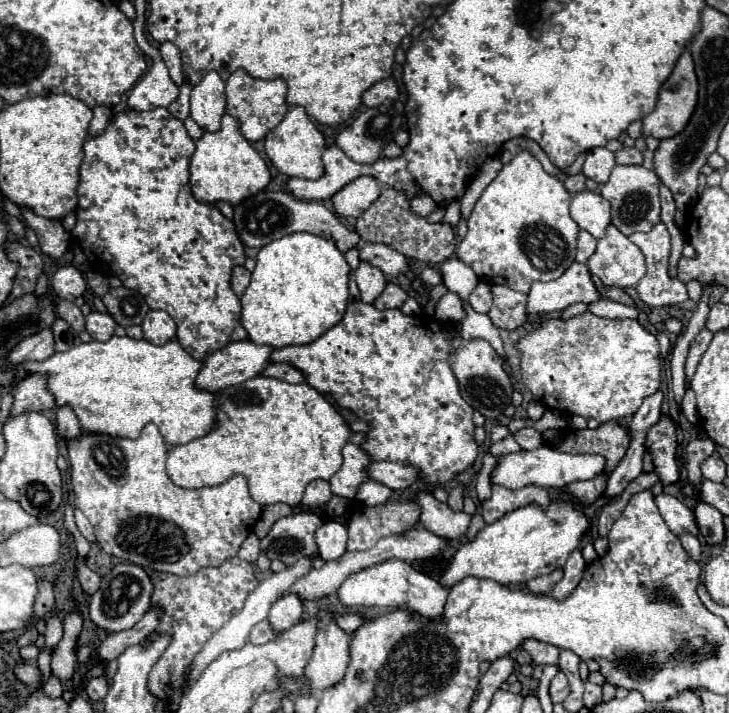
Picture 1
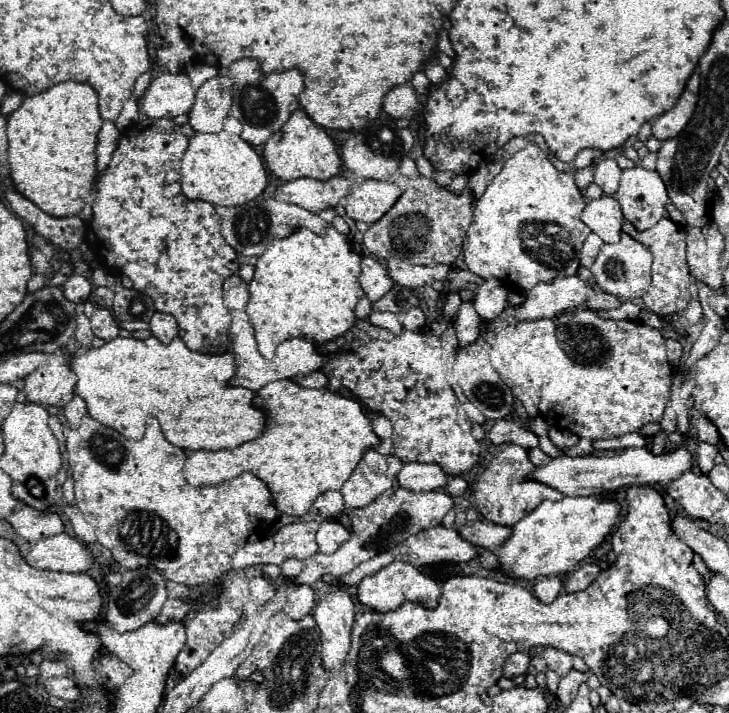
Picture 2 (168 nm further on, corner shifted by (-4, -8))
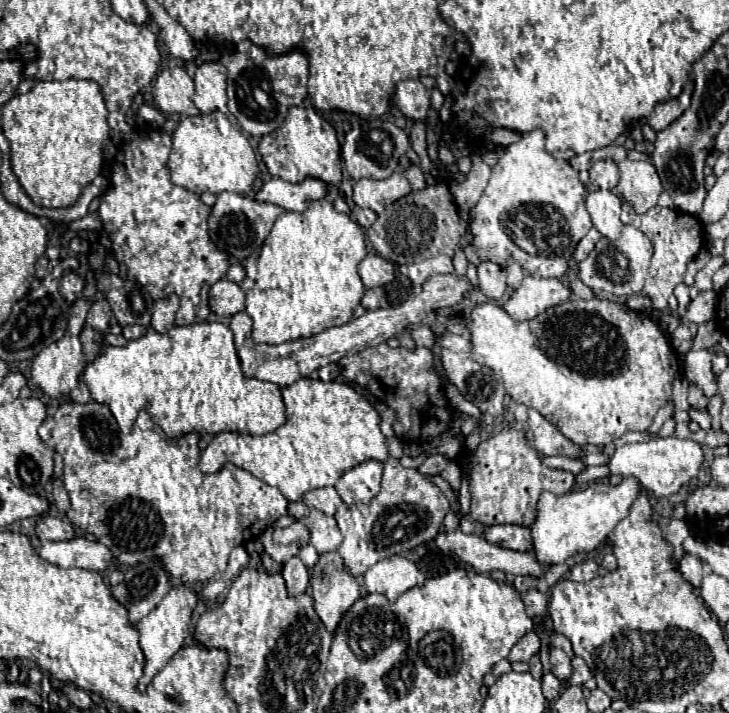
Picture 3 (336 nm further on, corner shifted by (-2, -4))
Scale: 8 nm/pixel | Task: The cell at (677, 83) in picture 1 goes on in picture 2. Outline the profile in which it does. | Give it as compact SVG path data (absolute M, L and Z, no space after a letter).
M693 73L682 96L680 96L680 100L676 102L676 106L654 120L654 136L658 140L674 138L680 130L686 128L686 124L690 122L697 105L698 86L700 86L700 79L696 73Z

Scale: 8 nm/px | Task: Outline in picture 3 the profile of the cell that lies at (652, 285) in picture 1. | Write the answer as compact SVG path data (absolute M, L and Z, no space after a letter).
M626 202L622 204L622 222L638 228L640 232L644 232L650 238L650 242L654 246L654 256L652 256L650 272L646 276L646 284L644 284L642 294L652 300L654 310L668 310L668 298L672 296L674 288L682 282L686 264L700 252L702 222L690 214L660 208L660 206L654 206L646 214L636 214Z

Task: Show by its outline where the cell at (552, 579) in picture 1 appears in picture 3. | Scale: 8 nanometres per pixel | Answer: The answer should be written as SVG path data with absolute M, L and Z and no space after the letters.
M532 588L532 590L528 590L526 596L524 596L524 604L526 604L526 612L528 612L528 616L534 618L534 616L540 616L540 614L546 612L548 598L546 598L544 592Z

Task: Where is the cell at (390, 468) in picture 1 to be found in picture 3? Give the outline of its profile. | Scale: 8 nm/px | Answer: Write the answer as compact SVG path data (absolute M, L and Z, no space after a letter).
M428 456L424 462L422 462L422 466L418 468L418 472L422 472L424 476L436 476L436 474L440 474L444 468L446 468L446 458L442 458L442 456Z

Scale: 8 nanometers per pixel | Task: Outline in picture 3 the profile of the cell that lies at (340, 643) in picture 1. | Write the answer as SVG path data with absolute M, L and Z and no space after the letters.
M330 552L322 554L318 564L312 568L310 584L314 610L326 630L334 636L338 620L342 620L350 606L360 598L358 582L344 570L342 558L336 552Z

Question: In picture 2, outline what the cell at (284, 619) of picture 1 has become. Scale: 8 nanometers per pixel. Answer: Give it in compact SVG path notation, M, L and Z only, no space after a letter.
M286 578L286 582L288 582L288 592L286 592L284 612L288 612L288 616L292 616L292 620L302 620L316 606L314 590L312 590L312 586L292 584L290 578Z

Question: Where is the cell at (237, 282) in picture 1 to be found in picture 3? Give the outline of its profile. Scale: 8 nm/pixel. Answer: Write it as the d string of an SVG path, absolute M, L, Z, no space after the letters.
M226 278L218 280L210 290L210 308L218 316L232 316L236 312L244 310L246 296L242 288L236 282L230 282Z

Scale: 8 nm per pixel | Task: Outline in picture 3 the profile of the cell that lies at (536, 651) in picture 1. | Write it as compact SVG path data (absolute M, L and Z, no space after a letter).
M552 648L550 650L550 662L552 662L552 674L558 678L558 680L568 680L570 678L570 672L572 672L572 666L570 666L570 658L564 654L562 648Z

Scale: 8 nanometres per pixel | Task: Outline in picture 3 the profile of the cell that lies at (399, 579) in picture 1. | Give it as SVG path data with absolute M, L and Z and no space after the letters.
M392 556L380 560L364 574L364 588L368 594L384 594L390 602L394 602L400 594L414 586L422 586L426 582L424 574L416 568L414 562L404 556Z

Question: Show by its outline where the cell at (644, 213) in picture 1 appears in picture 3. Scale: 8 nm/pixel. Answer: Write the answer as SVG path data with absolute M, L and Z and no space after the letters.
M622 160L620 168L620 182L616 186L616 194L622 202L628 202L634 212L646 214L650 208L656 206L658 196L662 194L662 184L656 174L652 162L632 162Z

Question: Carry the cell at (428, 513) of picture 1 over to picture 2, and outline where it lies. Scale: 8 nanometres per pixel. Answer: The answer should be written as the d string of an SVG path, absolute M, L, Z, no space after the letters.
M486 520L458 526L458 532L460 532L460 536L464 536L464 540L468 540L470 544L476 544L476 548L486 548L492 554L496 554L498 548L502 546L502 542L510 536L508 526L492 524Z

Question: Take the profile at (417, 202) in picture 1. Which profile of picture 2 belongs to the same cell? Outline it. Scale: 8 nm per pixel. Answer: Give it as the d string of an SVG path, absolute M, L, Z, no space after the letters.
M424 156L422 158L416 158L416 168L418 168L420 176L426 176L426 178L432 178L436 174L434 164L428 158L424 158Z

